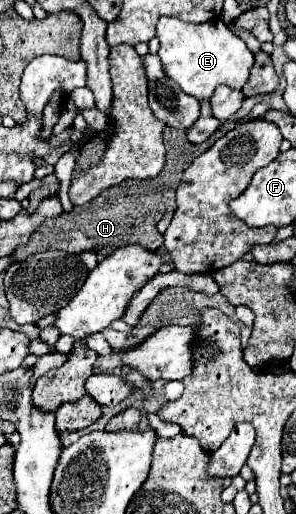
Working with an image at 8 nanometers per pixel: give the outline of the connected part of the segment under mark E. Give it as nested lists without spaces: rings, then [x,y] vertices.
[[[161,16],[157,22],[157,38],[161,42],[157,54],[161,58],[163,72],[167,72],[167,76],[175,80],[185,94],[197,100],[207,100],[219,84],[241,90],[255,62],[255,54],[247,44],[219,18],[203,24],[187,24],[179,18]]]

